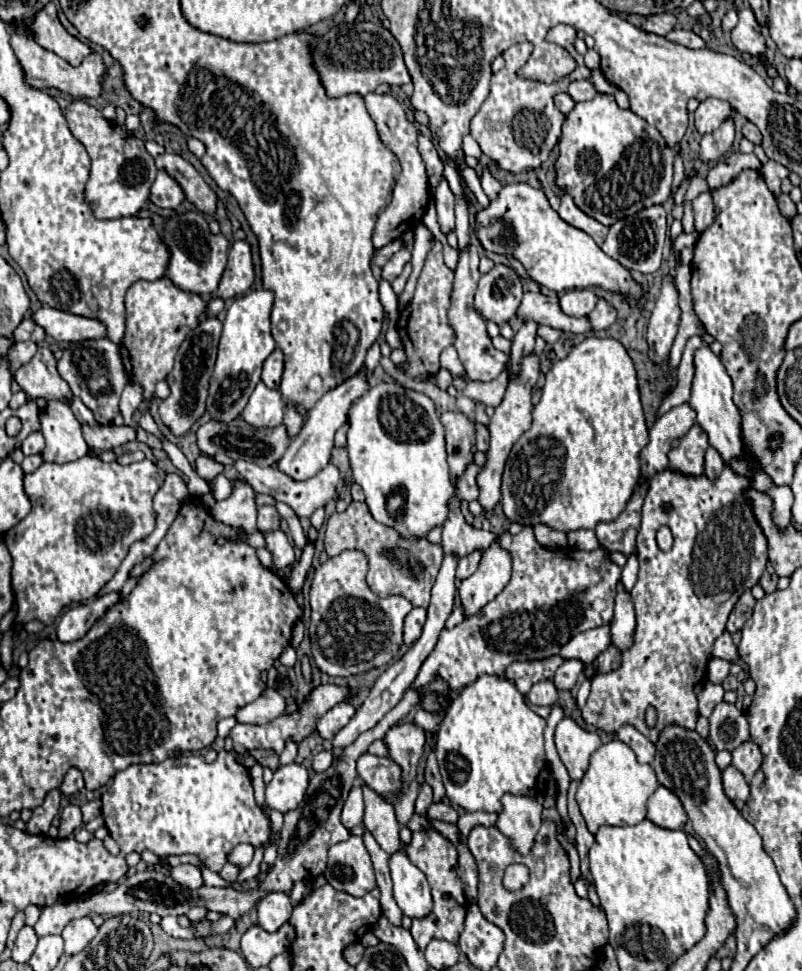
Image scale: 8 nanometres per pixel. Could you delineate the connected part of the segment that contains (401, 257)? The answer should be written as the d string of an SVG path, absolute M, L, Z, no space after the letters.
M413 239L412 242L405 242L402 250L396 252L384 266L382 266L382 278L392 282L396 276L400 276L404 264L411 259L411 253L413 248Z

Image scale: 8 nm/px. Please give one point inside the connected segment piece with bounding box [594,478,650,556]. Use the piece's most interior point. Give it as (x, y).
(619, 535)

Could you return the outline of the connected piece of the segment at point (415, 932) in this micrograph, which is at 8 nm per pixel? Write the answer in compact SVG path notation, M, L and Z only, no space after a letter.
M428 828L428 830L414 832L410 844L406 844L404 850L406 850L408 858L412 860L412 864L416 864L426 874L428 884L432 888L432 898L434 898L432 912L424 918L412 920L412 928L410 928L412 938L416 940L416 944L420 948L426 948L428 942L434 940L434 938L448 940L448 942L456 944L458 936L464 928L464 916L466 916L466 906L468 906L468 900L464 896L464 886L462 886L462 880L460 880L456 848L438 830Z

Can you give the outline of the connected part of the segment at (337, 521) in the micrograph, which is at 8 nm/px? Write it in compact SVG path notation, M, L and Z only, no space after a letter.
M352 502L346 512L332 514L326 524L326 536L324 546L328 556L338 556L340 552L348 548L358 548L366 552L370 560L370 570L366 576L368 586L374 594L380 598L402 594L406 596L414 606L428 608L430 604L430 590L436 580L436 574L442 564L442 546L432 544L426 538L404 538L394 528L384 526L372 518L368 512L368 506L364 502Z

